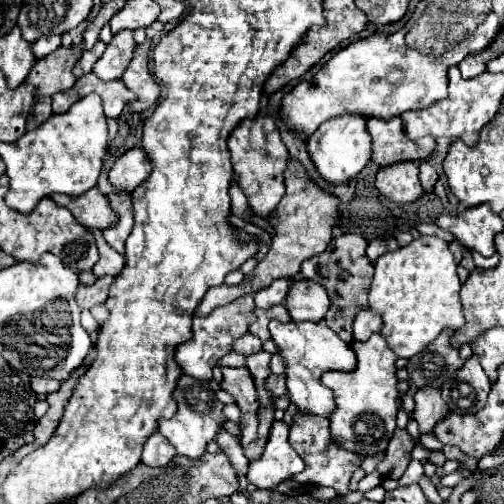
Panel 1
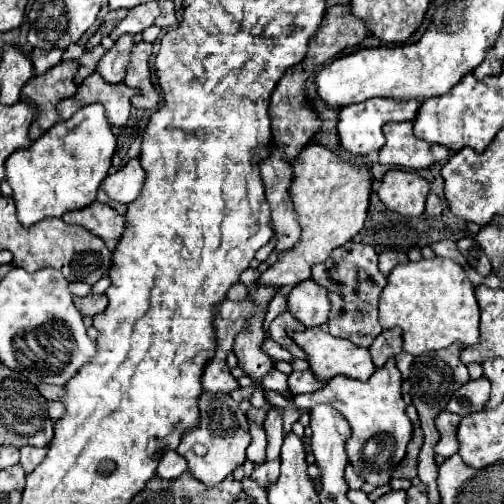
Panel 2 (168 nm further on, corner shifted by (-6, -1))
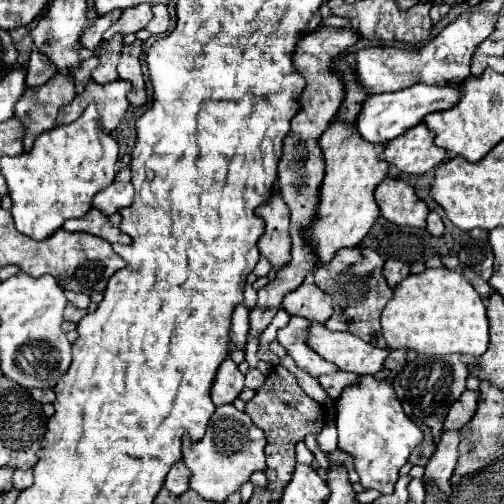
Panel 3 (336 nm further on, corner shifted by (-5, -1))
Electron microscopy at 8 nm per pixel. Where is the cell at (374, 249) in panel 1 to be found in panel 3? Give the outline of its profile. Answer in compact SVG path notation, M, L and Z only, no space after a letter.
M389 259L385 261L385 267L383 267L383 275L389 283L389 287L395 287L399 281L403 281L409 273L409 263L405 261L395 261L395 259Z

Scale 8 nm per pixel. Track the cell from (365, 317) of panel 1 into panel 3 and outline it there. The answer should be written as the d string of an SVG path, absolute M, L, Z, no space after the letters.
M393 349L393 351L389 351L385 367L383 367L383 371L377 373L377 379L385 379L385 377L393 379L403 369L405 359L407 359L407 351L405 349Z

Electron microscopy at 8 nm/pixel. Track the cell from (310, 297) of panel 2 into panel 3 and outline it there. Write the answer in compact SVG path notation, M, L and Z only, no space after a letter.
M315 283L301 285L299 289L287 293L283 299L283 309L289 315L305 317L317 323L325 323L333 313L331 297L327 297L327 293L323 293Z

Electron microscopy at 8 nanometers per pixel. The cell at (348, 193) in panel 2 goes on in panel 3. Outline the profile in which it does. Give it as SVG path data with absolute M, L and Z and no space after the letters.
M343 123L329 125L329 129L319 137L319 147L325 159L325 177L319 187L317 217L311 221L311 225L301 229L305 243L311 247L311 253L317 259L317 267L329 263L335 251L343 247L357 247L369 233L371 225L379 217L373 191L387 177L389 167L389 163L385 163L381 157L385 145L361 139L355 127L347 127Z

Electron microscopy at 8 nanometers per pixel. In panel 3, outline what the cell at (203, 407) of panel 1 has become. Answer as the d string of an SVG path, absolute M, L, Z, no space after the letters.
M219 405L209 419L207 433L201 441L191 441L183 437L183 463L191 471L189 487L207 501L225 501L229 493L239 491L241 483L249 481L249 475L253 471L265 469L263 447L263 431L253 425L247 413L237 411L233 405Z

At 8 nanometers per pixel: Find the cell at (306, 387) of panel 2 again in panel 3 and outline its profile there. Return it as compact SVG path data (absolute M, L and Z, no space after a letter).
M337 371L337 373L329 373L329 375L323 375L323 377L317 377L317 381L319 381L321 387L329 393L331 399L337 399L339 393L343 391L343 387L357 383L357 375Z

